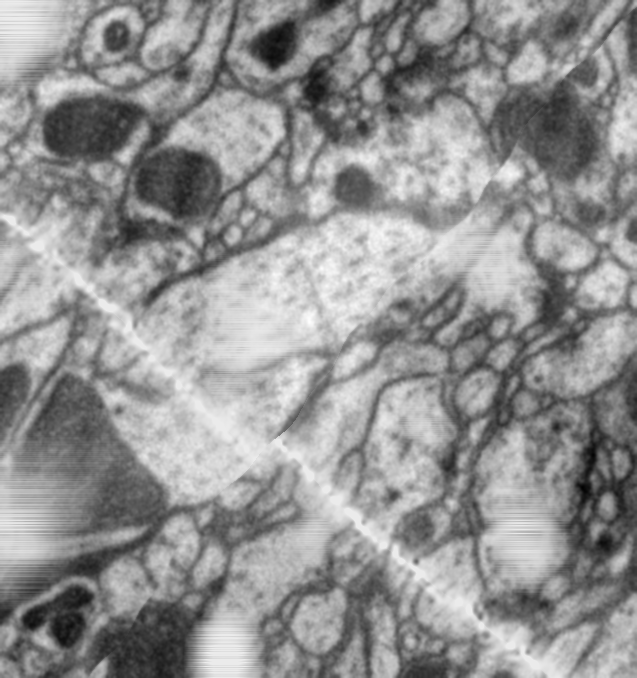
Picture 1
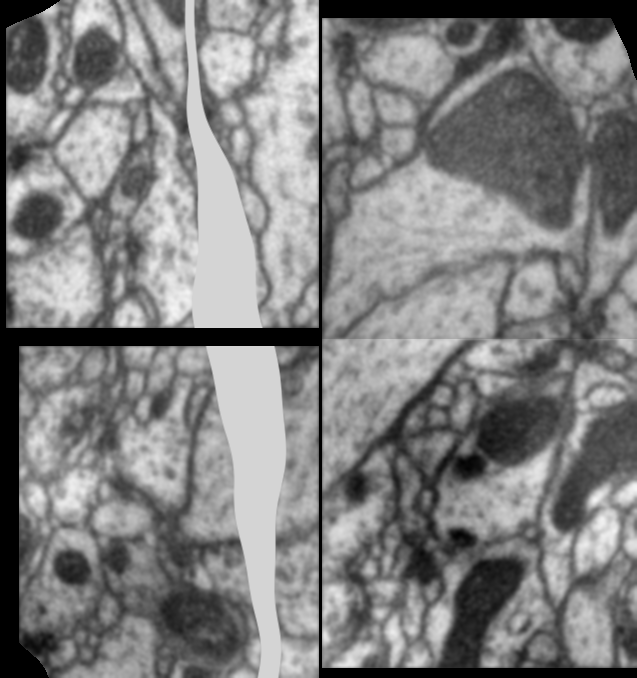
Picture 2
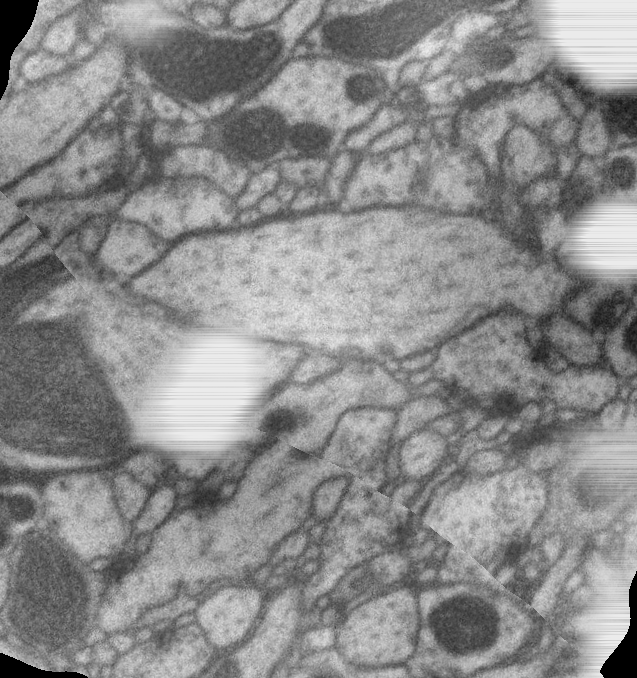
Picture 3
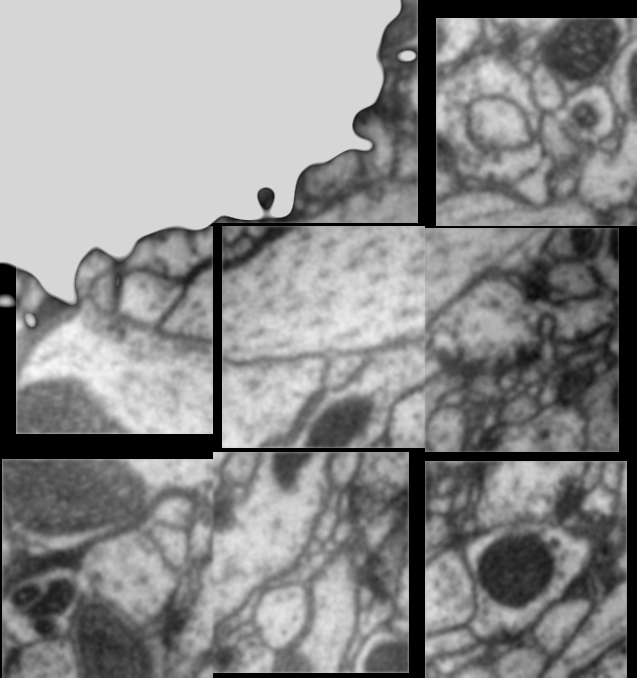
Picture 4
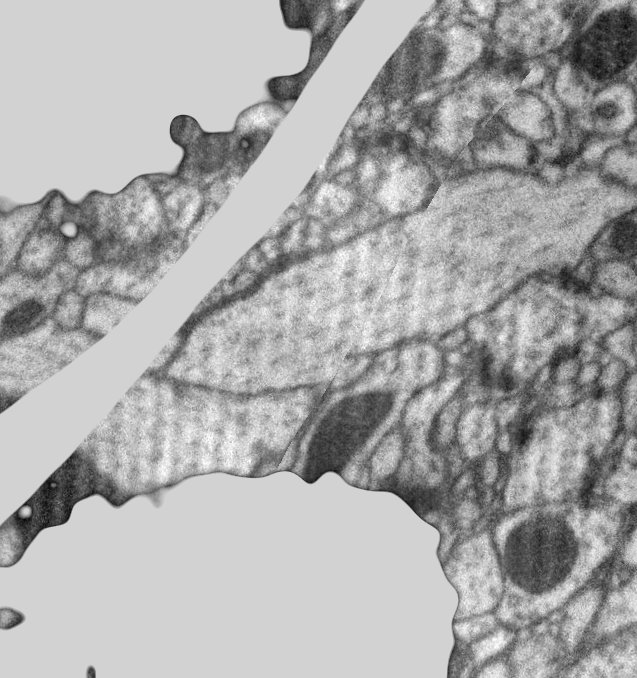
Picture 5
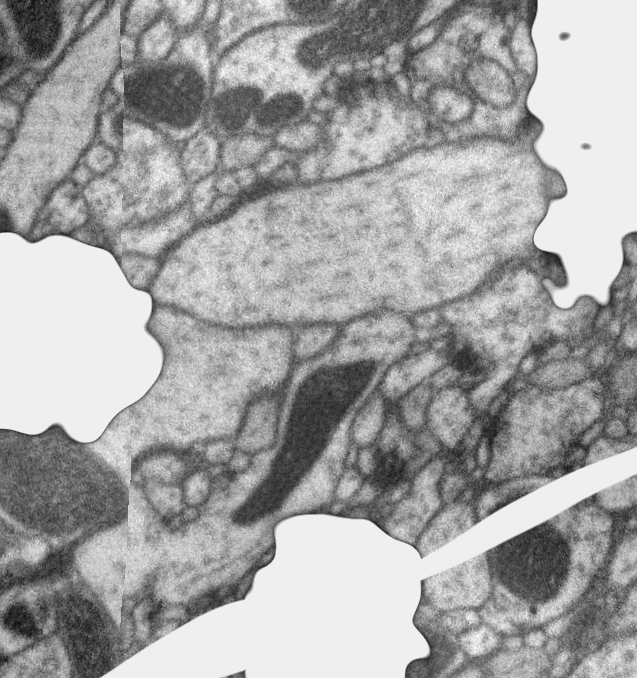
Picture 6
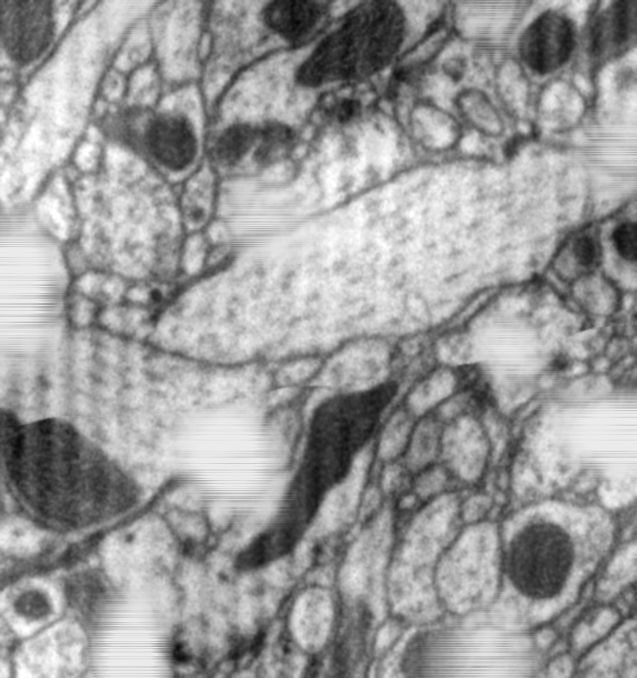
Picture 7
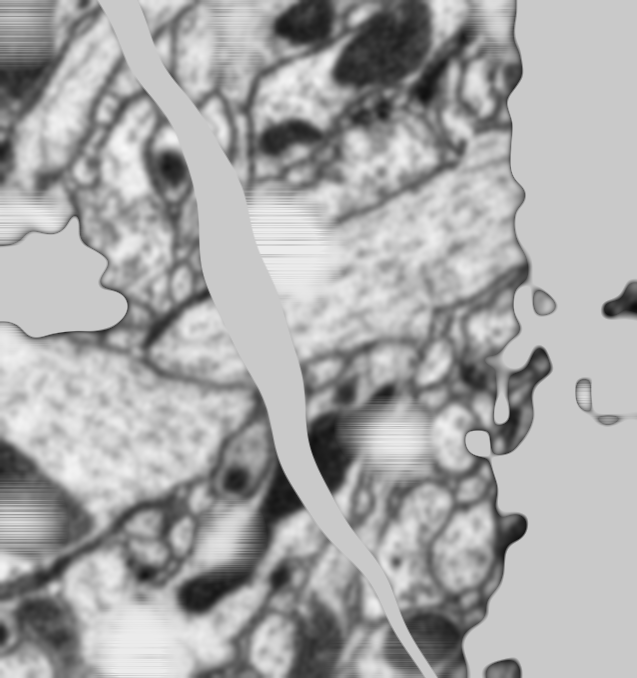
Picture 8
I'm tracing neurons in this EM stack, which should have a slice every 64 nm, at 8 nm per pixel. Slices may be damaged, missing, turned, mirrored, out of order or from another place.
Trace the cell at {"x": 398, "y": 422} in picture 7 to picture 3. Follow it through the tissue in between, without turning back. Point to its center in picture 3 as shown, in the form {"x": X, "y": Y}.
{"x": 328, "y": 499}

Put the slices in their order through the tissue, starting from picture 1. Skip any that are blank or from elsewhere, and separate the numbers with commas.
1, 2, 3, 4, 5, 6, 7, 8

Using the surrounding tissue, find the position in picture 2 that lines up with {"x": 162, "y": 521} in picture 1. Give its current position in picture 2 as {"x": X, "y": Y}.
{"x": 414, "y": 141}

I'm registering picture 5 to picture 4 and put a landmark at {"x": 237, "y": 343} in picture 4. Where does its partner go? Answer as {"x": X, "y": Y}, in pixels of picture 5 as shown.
{"x": 239, "y": 378}

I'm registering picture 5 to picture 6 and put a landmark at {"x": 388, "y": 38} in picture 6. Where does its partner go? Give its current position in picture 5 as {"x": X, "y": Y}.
{"x": 403, "y": 91}

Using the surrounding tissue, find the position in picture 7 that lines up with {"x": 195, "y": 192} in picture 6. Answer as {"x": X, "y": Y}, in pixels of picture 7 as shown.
{"x": 191, "y": 241}

